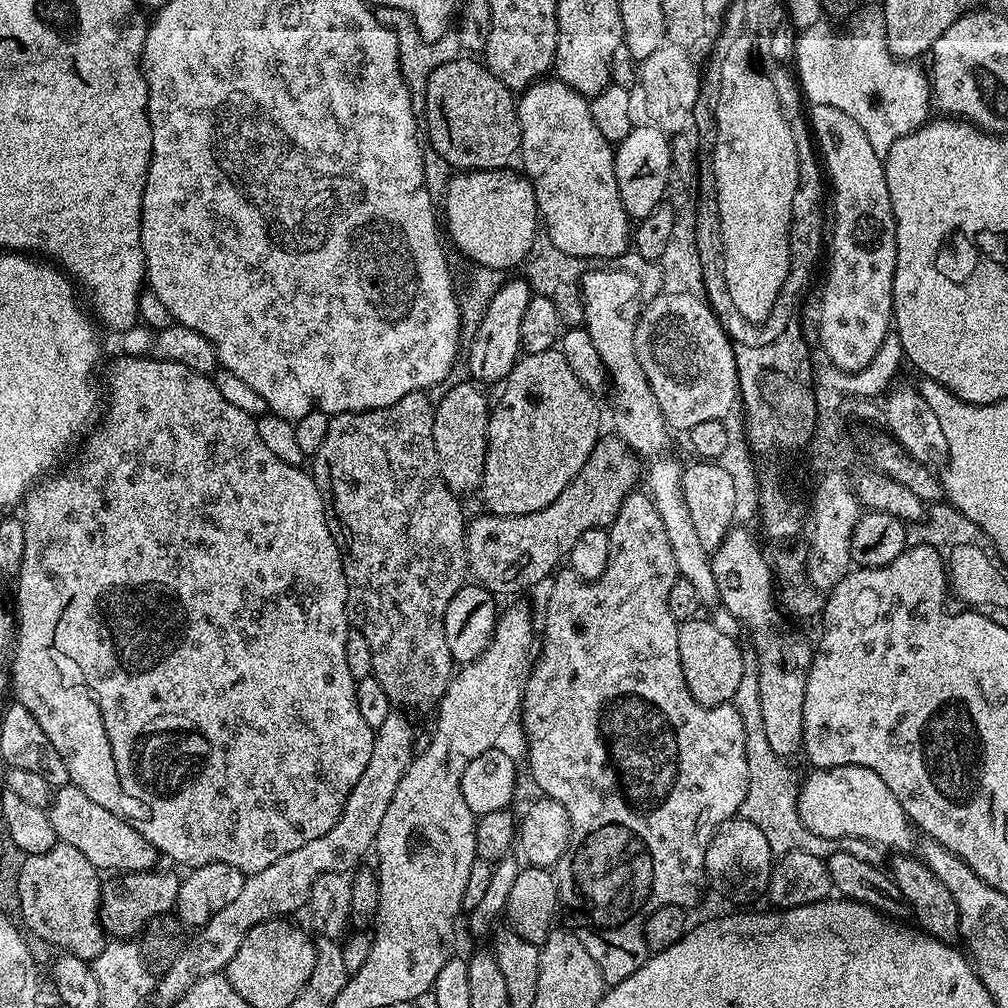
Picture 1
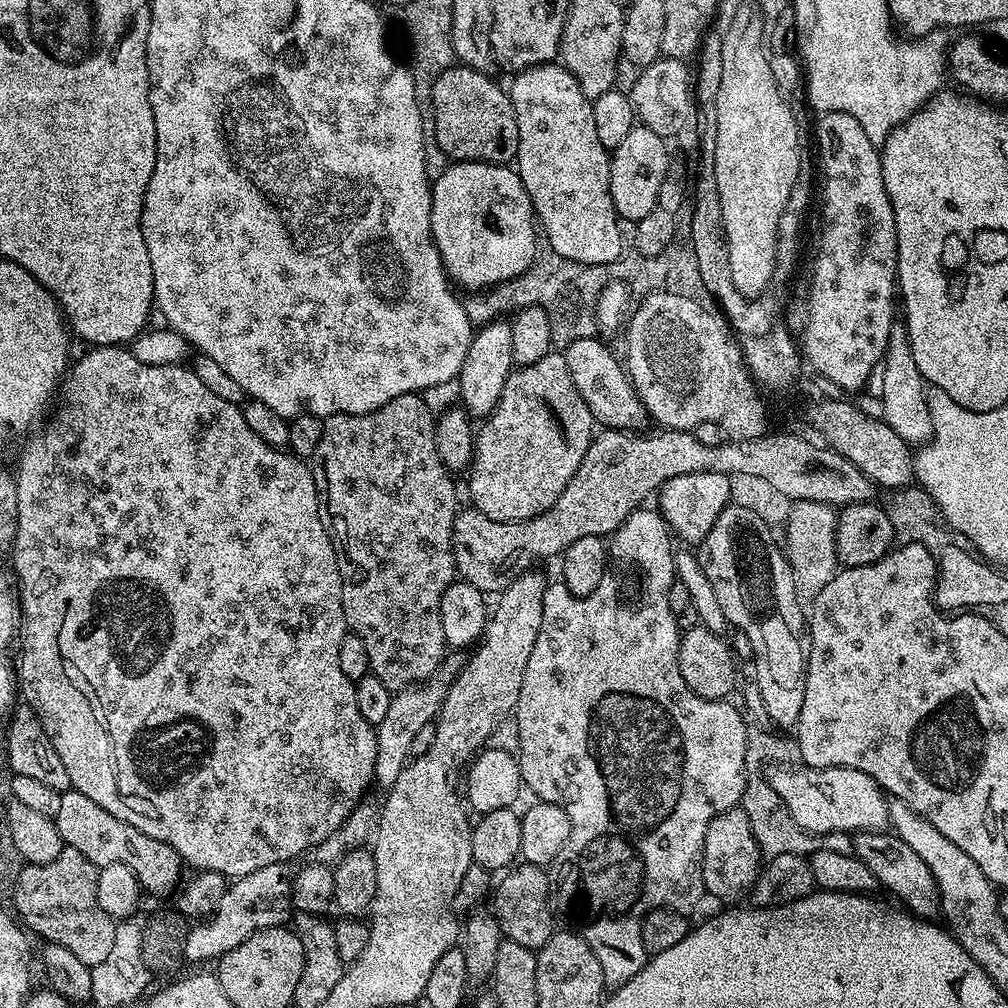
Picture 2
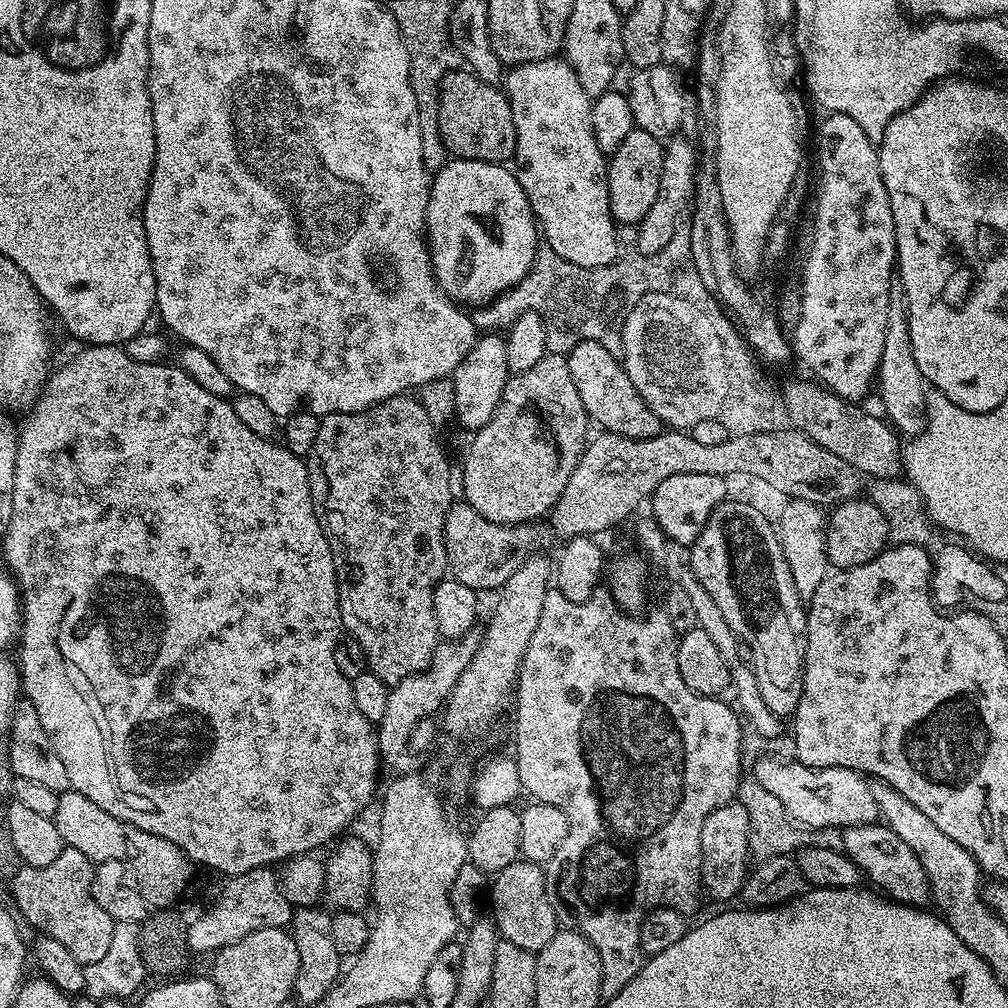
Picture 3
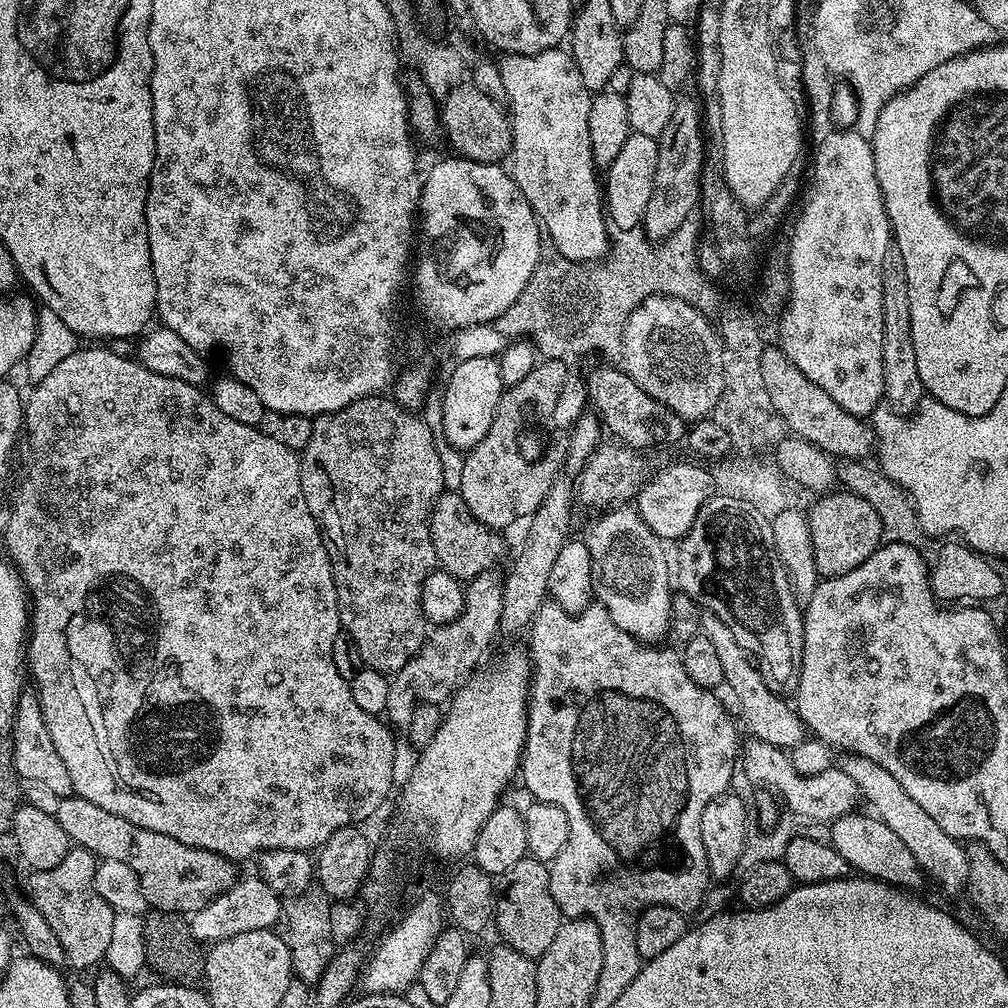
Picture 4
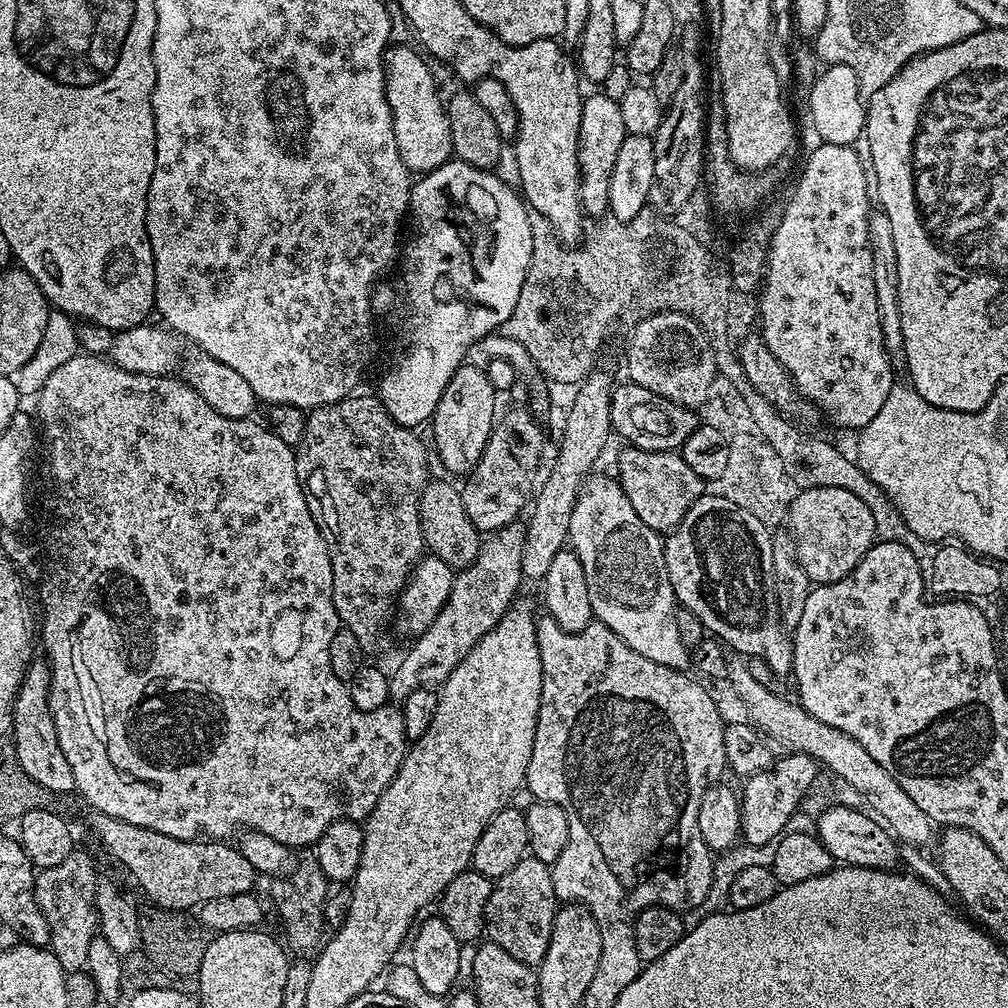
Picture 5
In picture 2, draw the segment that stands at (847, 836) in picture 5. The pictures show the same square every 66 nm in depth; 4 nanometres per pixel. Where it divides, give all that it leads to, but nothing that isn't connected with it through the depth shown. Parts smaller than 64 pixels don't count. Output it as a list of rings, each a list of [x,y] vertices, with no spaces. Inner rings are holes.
[[[891,831],[859,833],[854,840],[854,854],[862,862],[866,862],[866,866],[870,866],[874,878],[878,878],[880,888],[889,888],[911,915],[929,922],[935,921],[941,915],[938,882],[934,882],[930,866],[926,866],[926,862],[922,862],[922,858],[918,858],[918,854],[914,854],[914,850],[910,850],[910,846],[906,846],[906,842],[902,842]]]

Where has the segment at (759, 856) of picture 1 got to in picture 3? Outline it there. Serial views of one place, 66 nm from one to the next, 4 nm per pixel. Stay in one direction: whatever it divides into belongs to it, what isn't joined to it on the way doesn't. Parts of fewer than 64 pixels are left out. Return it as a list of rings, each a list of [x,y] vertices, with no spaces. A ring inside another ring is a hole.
[[[738,802],[723,804],[702,822],[702,888],[716,900],[736,900],[750,871],[750,817]]]

